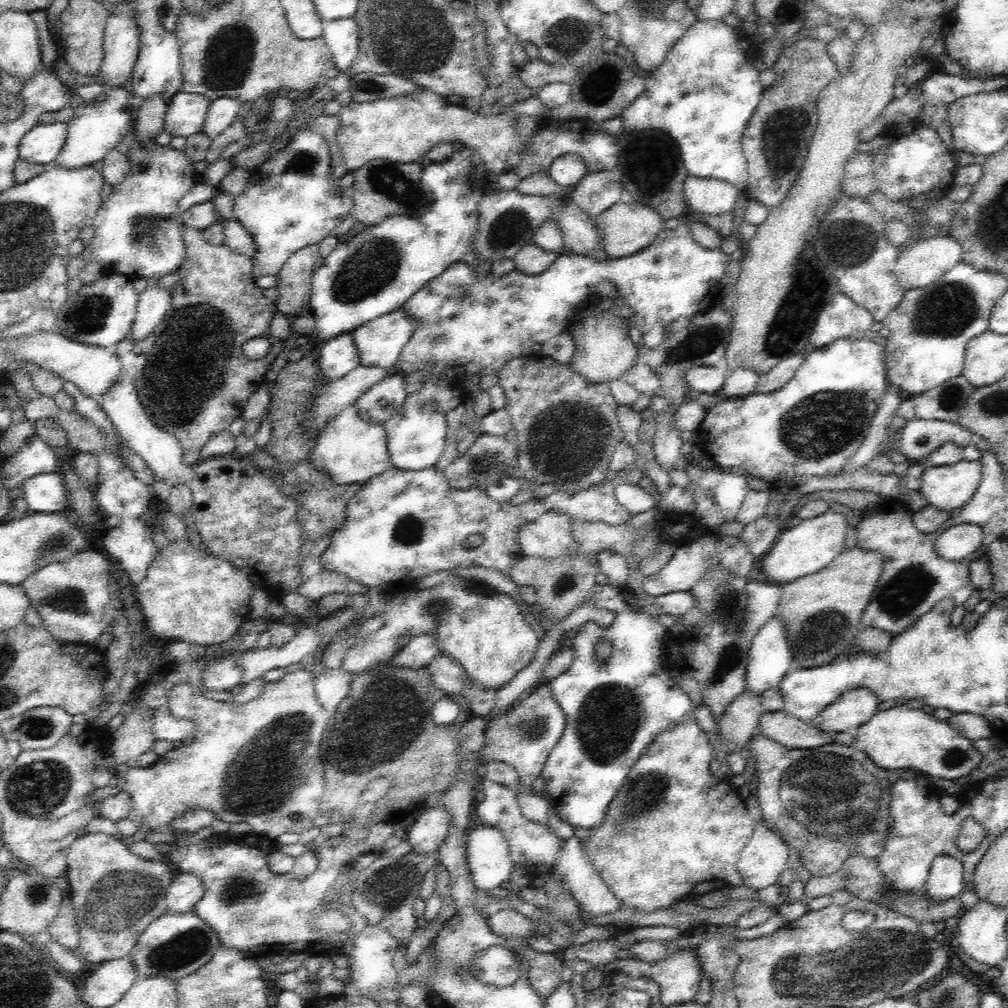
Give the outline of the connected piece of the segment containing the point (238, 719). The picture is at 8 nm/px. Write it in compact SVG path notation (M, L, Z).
M304 668L294 672L284 674L280 680L276 682L268 682L264 686L260 696L243 704L234 704L230 701L223 702L218 695L208 694L200 685L190 686L190 684L182 684L176 686L168 698L168 706L170 713L176 718L189 719L194 722L195 734L192 739L186 741L180 748L172 748L170 752L158 757L158 760L152 766L146 768L136 768L130 765L129 770L122 776L126 781L123 791L130 794L132 798L132 807L130 809L130 818L136 824L145 824L149 829L163 826L165 829L169 826L178 814L182 814L188 808L209 808L214 813L216 819L224 820L224 822L248 822L252 826L254 832L264 832L268 838L275 839L284 832L296 832L302 834L313 827L313 820L321 814L321 800L325 793L324 786L324 767L322 766L322 757L318 746L325 735L326 726L329 725L330 713L326 710L316 697L314 689L315 677L312 674L312 668Z

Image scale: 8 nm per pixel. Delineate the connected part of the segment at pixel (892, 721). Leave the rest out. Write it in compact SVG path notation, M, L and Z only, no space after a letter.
M894 706L890 710L881 708L854 734L854 744L868 754L876 766L888 770L908 768L938 778L956 780L967 778L971 770L978 768L983 757L976 750L973 741L954 732L947 721L937 720L934 716L924 714L922 710L912 710L908 706Z

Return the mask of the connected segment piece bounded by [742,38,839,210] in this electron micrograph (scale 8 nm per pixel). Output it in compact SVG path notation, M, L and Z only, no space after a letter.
M803 38L794 39L789 46L781 48L777 60L773 64L776 76L772 86L765 87L760 104L756 107L742 139L744 156L748 168L746 189L748 200L753 199L766 205L768 210L780 205L803 168L810 139L817 127L817 100L824 86L828 86L838 76L836 61L828 54L827 41Z

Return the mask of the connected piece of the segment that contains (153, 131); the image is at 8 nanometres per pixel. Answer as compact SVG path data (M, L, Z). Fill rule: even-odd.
M154 94L146 98L146 102L140 106L135 118L135 140L144 140L144 138L156 138L158 134L164 131L164 114L166 112L167 102Z

